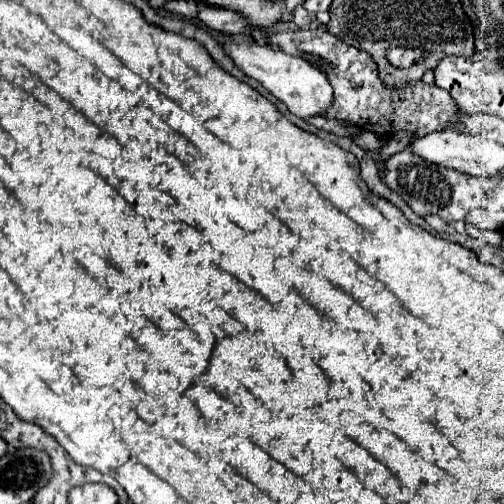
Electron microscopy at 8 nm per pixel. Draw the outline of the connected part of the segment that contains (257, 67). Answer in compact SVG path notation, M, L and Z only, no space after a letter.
M222 44L222 50L232 62L248 76L258 80L270 94L274 94L280 102L288 106L288 110L298 118L310 118L320 116L328 104L332 104L332 88L328 80L324 80L324 74L310 66L306 60L284 54L282 50L274 50L270 46L260 44Z

